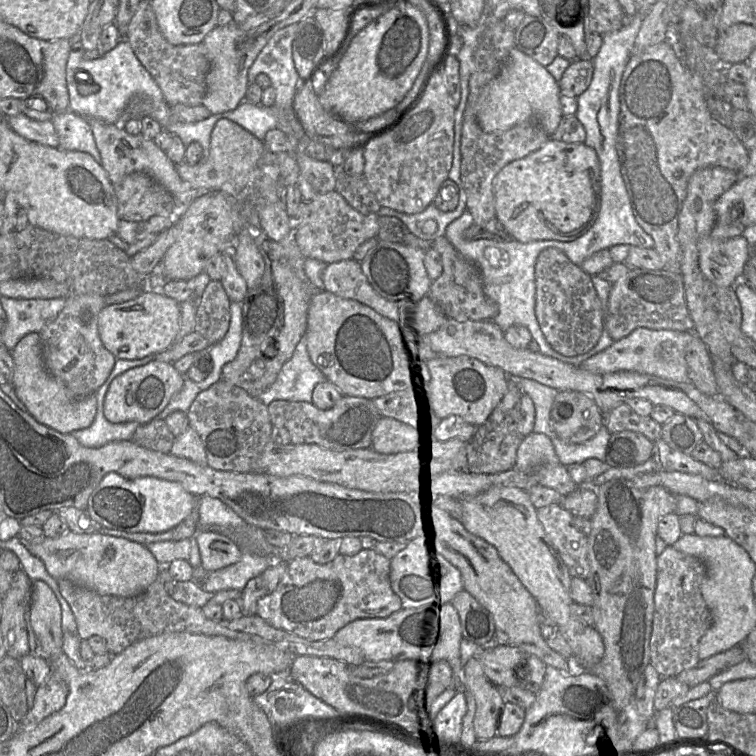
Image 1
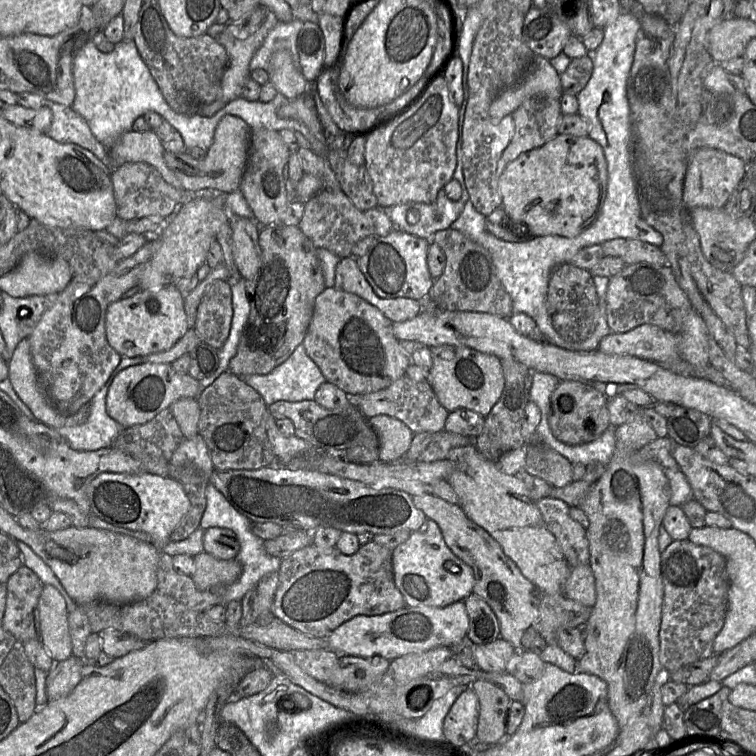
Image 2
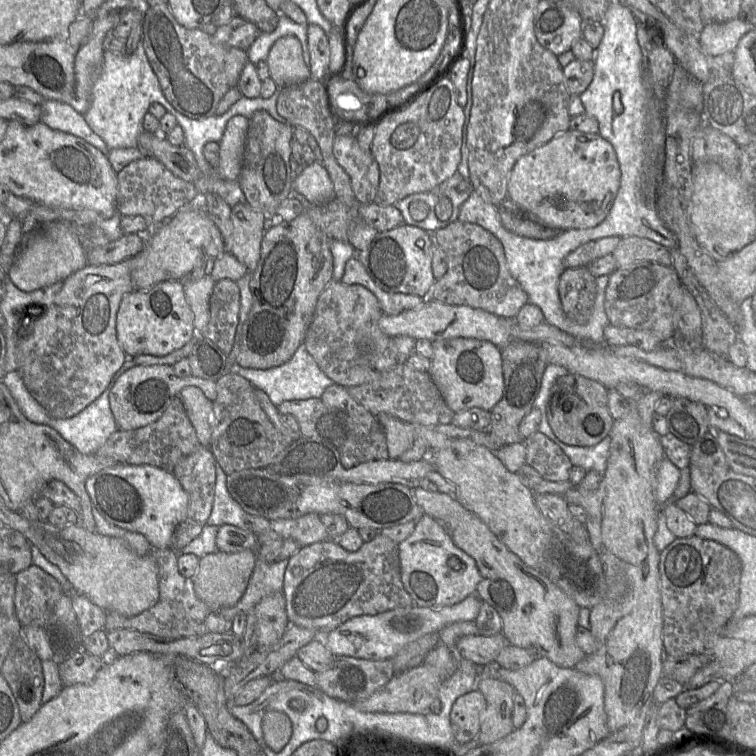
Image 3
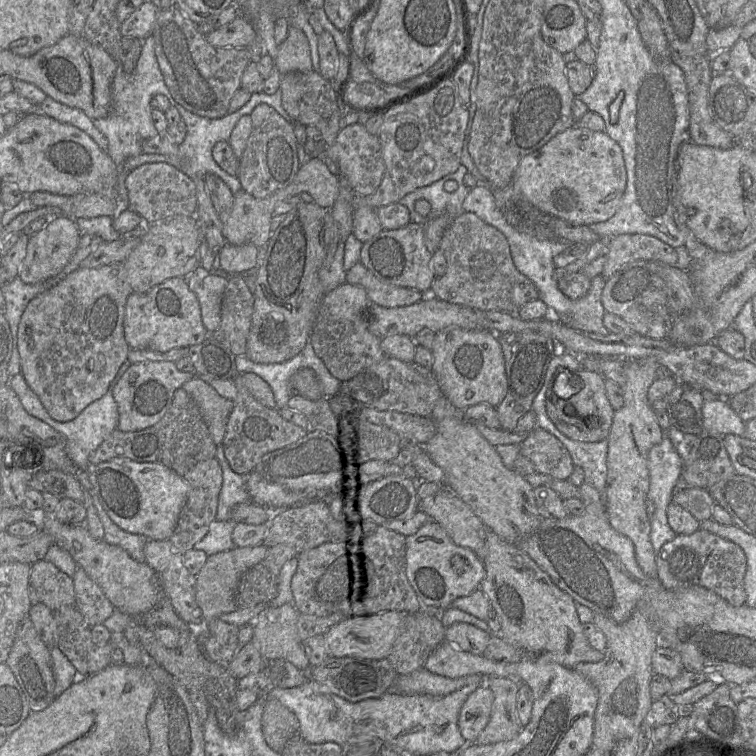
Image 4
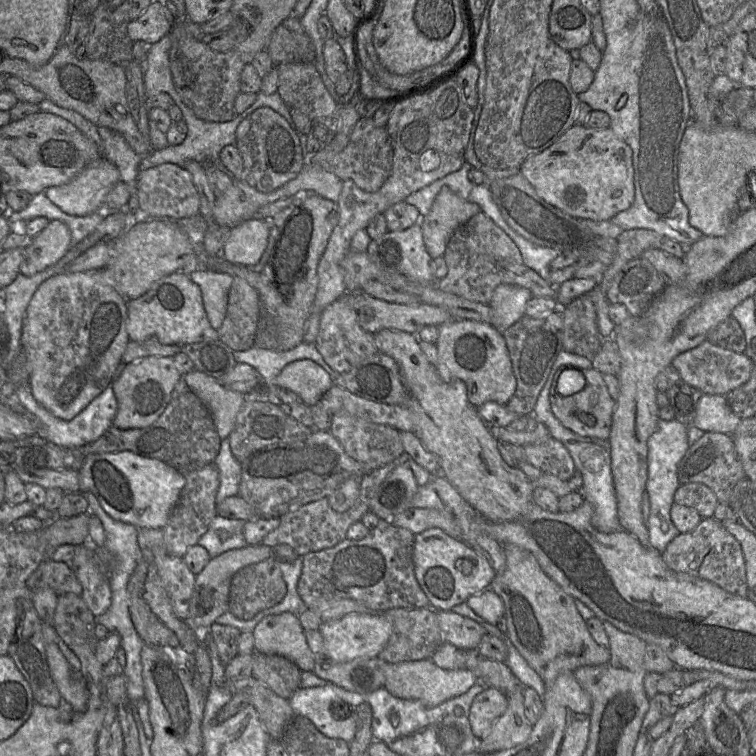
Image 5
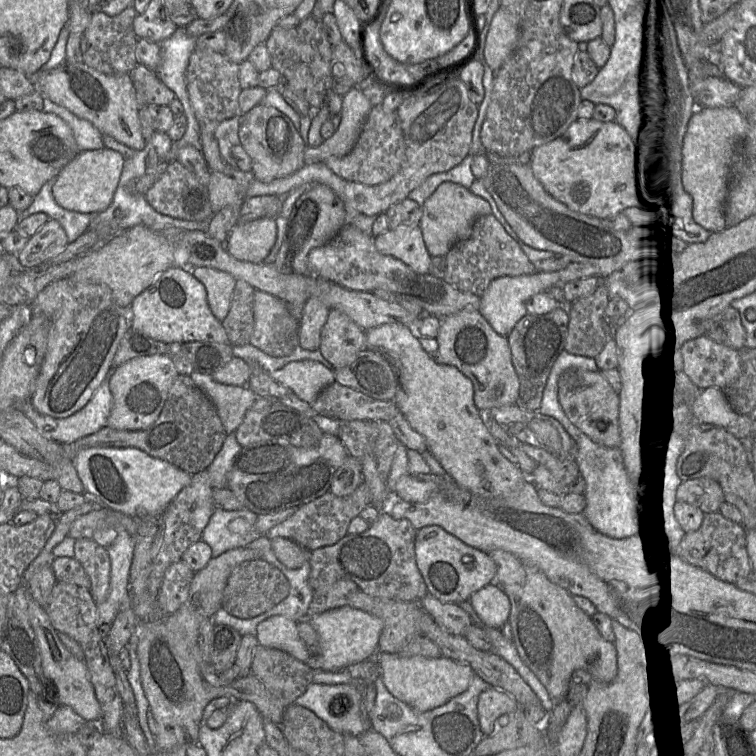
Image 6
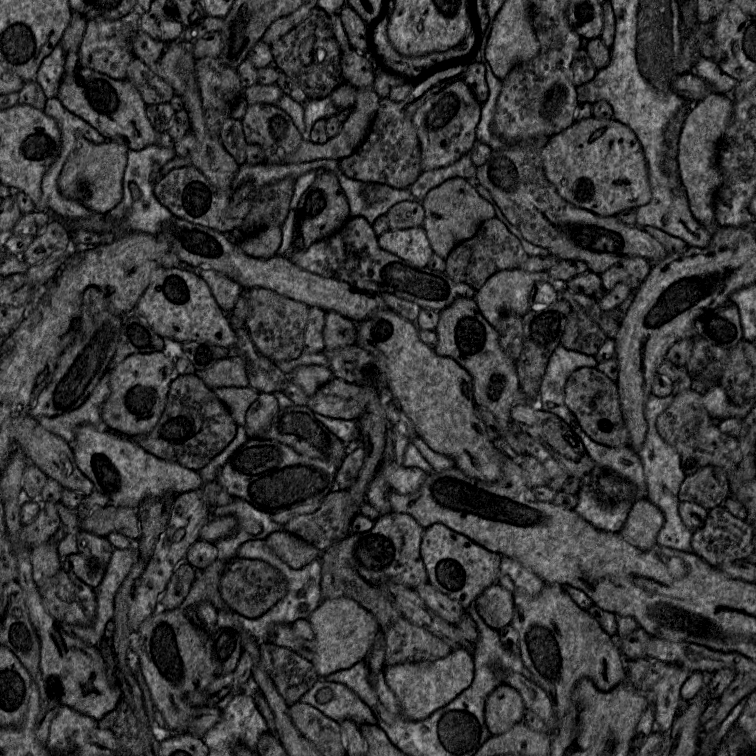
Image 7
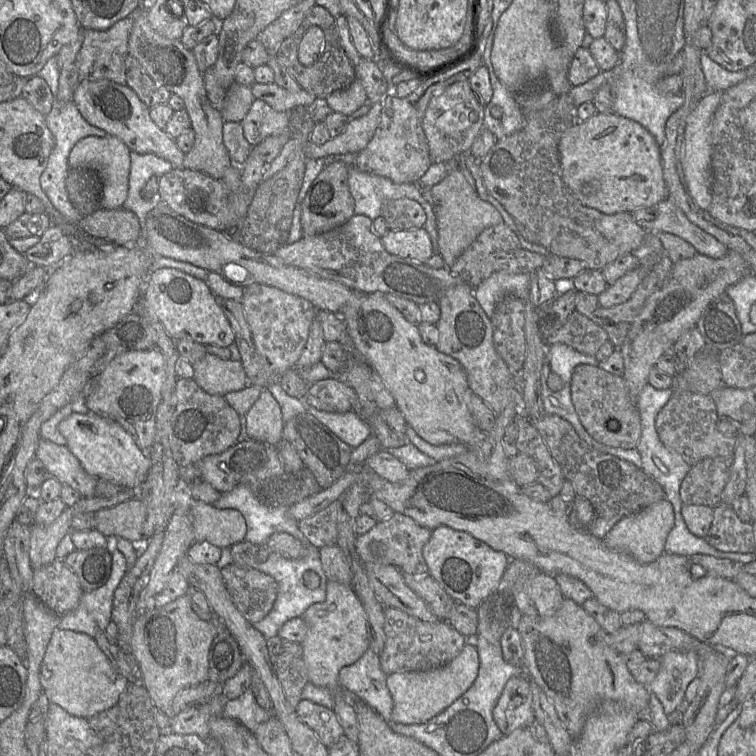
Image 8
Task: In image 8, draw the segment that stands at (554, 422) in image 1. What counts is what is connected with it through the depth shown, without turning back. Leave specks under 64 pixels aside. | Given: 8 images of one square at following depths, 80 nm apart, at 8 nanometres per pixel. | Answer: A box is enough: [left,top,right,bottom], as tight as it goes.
[571,365,642,448]

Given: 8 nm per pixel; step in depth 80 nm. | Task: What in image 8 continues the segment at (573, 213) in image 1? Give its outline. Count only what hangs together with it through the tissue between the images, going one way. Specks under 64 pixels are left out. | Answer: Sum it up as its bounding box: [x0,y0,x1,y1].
[558,112,668,214]

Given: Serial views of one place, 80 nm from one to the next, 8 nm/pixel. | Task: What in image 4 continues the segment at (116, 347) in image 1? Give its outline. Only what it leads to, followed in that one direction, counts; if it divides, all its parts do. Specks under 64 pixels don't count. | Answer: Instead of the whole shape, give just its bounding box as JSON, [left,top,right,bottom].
[123,277,211,352]

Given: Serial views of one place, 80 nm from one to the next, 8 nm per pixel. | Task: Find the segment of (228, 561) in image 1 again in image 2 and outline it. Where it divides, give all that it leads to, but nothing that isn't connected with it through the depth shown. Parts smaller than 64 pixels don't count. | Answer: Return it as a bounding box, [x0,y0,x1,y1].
[203,528,240,560]

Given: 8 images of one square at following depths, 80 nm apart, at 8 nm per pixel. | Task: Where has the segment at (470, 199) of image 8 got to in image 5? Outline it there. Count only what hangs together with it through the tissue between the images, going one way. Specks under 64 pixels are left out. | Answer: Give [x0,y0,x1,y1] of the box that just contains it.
[419,186,479,258]

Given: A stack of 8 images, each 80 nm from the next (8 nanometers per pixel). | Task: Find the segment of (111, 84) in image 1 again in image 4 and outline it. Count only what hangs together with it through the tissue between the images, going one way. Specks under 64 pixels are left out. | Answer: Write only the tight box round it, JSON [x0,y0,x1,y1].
[93,35,172,180]

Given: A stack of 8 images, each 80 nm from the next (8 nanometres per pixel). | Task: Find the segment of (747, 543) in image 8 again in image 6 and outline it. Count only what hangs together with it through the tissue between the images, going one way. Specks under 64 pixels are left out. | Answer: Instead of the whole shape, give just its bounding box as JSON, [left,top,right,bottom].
[677,511,751,584]

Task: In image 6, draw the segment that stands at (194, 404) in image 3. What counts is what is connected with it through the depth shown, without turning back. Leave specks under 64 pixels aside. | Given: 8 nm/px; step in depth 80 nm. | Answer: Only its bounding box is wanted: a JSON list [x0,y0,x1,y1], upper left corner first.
[190,371,257,435]

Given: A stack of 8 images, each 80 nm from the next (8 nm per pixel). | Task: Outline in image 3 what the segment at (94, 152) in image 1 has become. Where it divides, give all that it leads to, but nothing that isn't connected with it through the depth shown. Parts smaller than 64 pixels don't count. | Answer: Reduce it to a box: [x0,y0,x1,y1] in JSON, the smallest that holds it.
[40,99,109,154]

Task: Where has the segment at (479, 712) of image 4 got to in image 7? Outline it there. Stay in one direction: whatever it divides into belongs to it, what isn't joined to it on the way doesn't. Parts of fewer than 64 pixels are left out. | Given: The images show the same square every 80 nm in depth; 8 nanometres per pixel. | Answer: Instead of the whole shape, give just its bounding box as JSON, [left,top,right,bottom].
[484,684,526,735]

